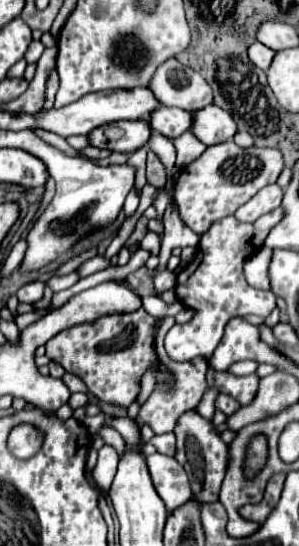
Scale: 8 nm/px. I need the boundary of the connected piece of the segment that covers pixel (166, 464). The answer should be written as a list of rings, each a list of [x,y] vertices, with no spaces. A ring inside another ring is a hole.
[[[155,452],[147,456],[147,468],[151,474],[153,486],[161,496],[161,500],[165,502],[169,513],[194,497],[187,474],[185,470],[181,470],[175,458]]]

